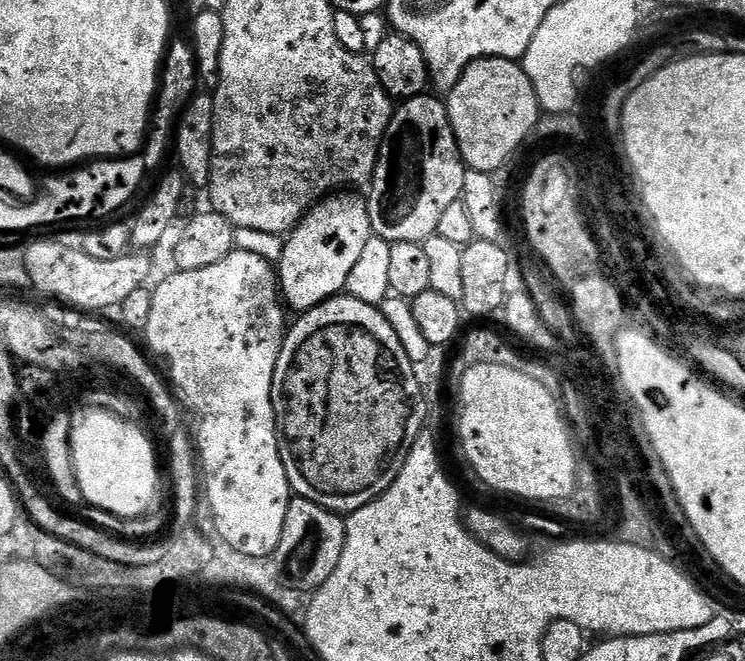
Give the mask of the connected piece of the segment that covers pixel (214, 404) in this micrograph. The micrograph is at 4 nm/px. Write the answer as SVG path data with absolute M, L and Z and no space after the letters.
M234 250L222 258L222 262L214 262L214 266L206 266L203 270L178 271L172 277L158 285L152 291L152 305L150 306L149 324L144 329L143 335L148 337L147 347L157 352L168 363L172 371L171 383L176 383L175 391L188 399L190 407L196 411L200 419L200 429L194 432L194 444L198 449L198 460L202 465L202 488L208 491L208 504L216 515L216 532L219 539L225 544L234 546L234 550L242 550L242 554L254 554L254 558L271 556L275 553L282 538L282 526L286 526L286 510L288 503L294 495L292 487L288 485L286 470L282 466L280 457L280 435L276 432L276 415L272 405L272 379L274 378L274 366L278 362L278 354L284 345L286 335L286 323L284 324L285 305L282 303L282 293L277 269L273 261L266 258L258 258L258 254Z

